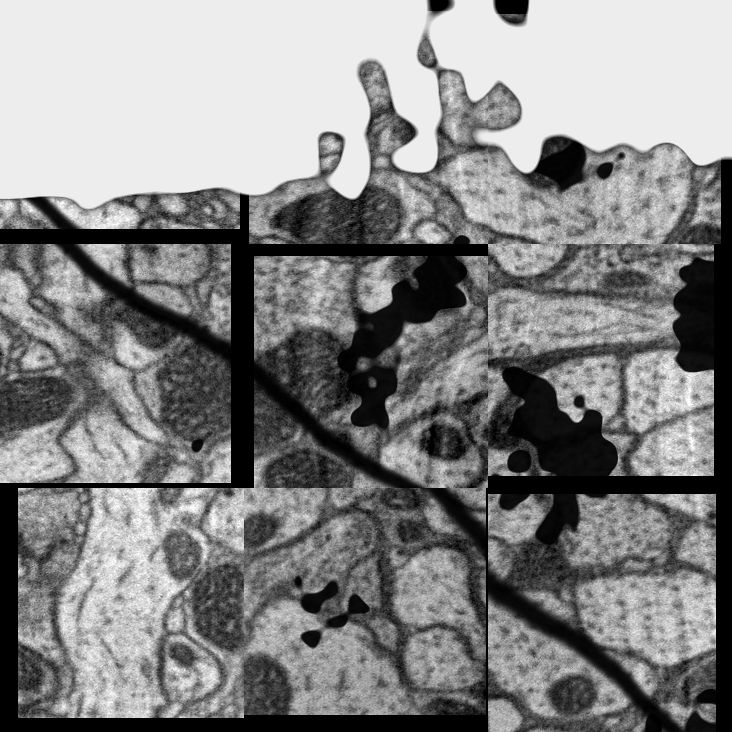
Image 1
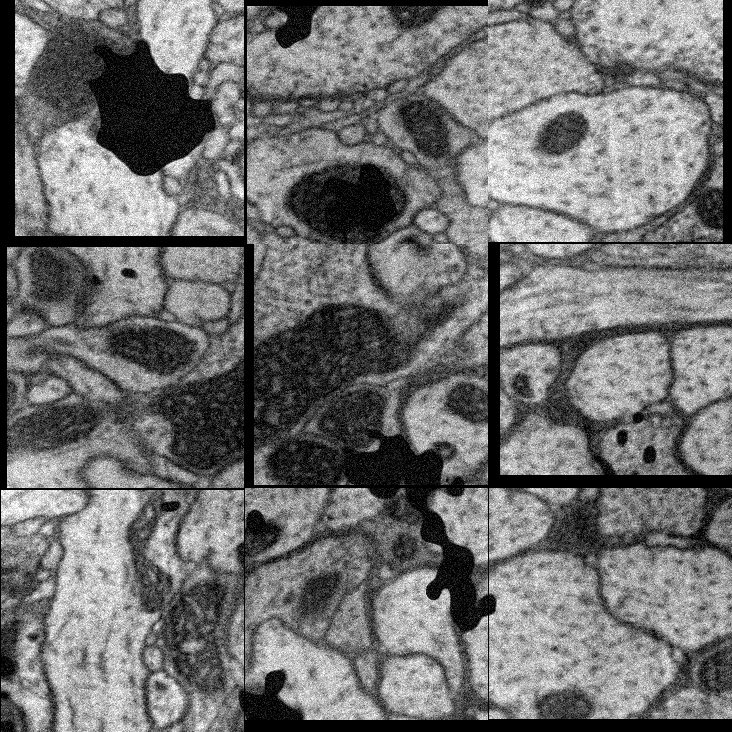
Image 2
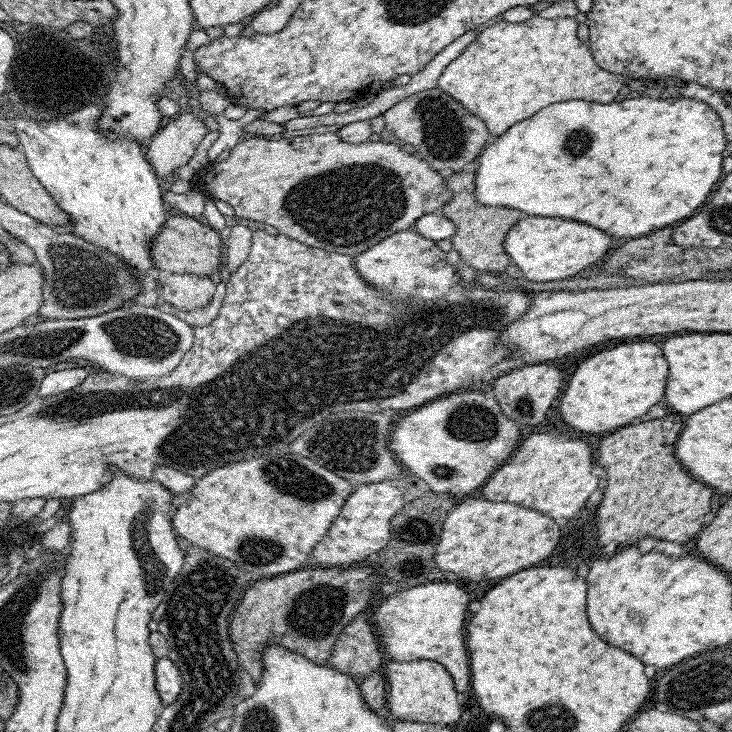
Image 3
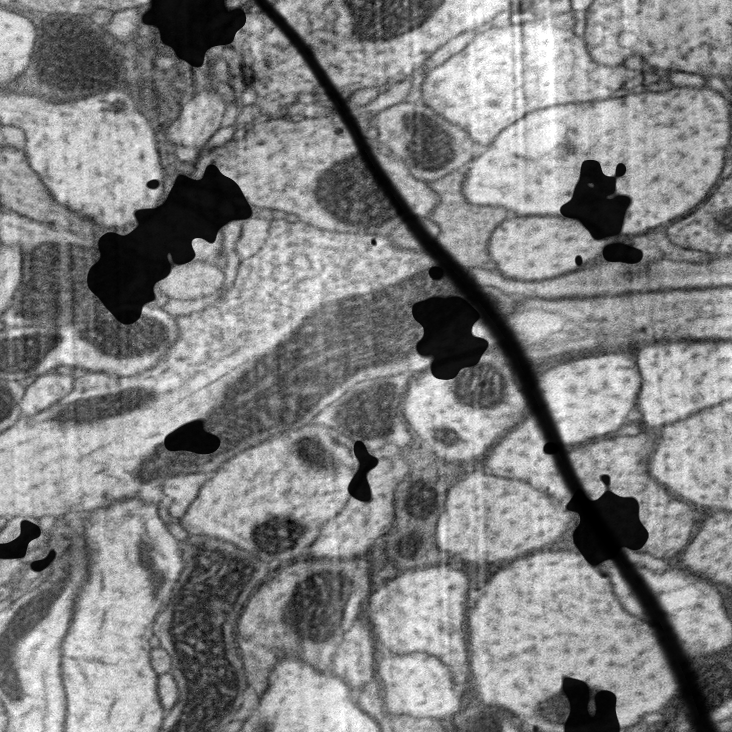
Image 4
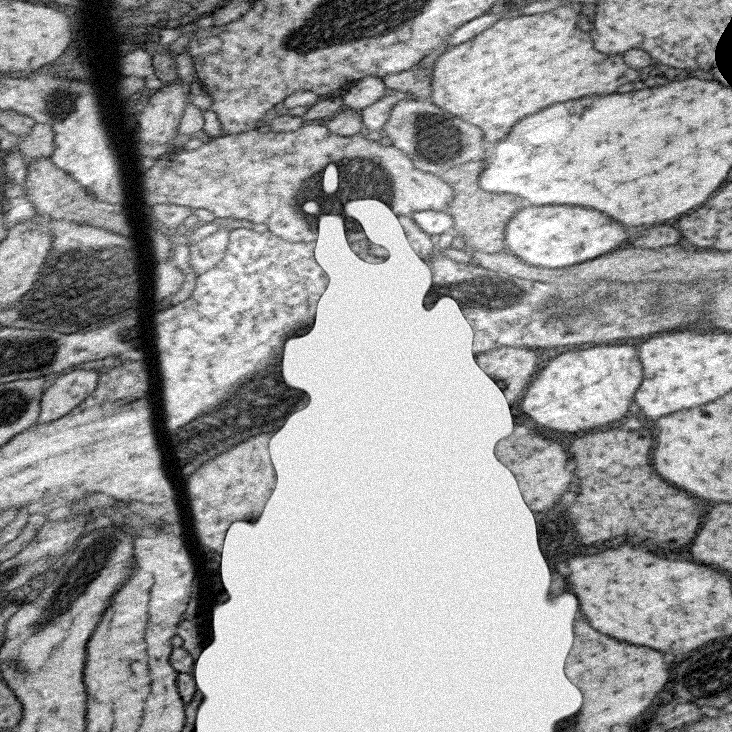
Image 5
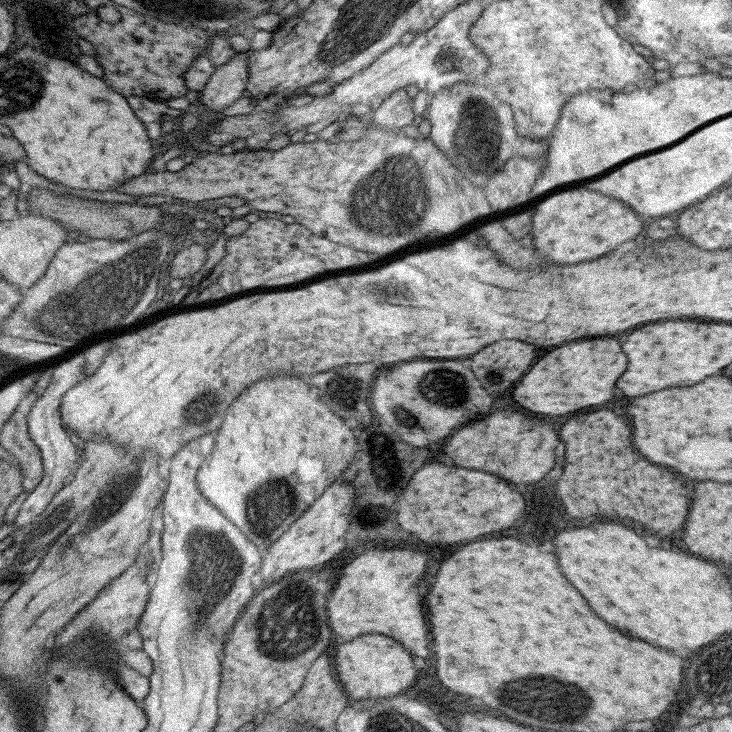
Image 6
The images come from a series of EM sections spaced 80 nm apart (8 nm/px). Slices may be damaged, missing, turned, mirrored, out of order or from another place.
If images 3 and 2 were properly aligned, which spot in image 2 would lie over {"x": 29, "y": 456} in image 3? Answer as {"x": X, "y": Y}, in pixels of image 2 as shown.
{"x": 27, "y": 476}

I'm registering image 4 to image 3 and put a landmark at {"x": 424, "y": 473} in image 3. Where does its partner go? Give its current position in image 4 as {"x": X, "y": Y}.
{"x": 431, "y": 440}

